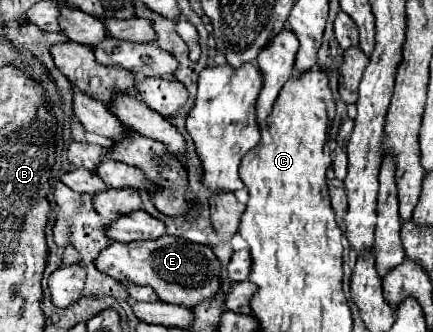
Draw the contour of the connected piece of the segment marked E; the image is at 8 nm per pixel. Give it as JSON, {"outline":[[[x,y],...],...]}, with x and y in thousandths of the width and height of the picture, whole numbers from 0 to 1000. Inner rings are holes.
{"outline":[[[374,708],[356,726],[259,732],[231,756],[231,768],[217,780],[217,798],[226,798],[226,816],[263,834],[268,846],[291,840],[309,858],[342,858],[360,877],[370,907],[425,925],[448,925],[467,901],[485,901],[508,858],[508,792],[490,750],[397,708]]]}

